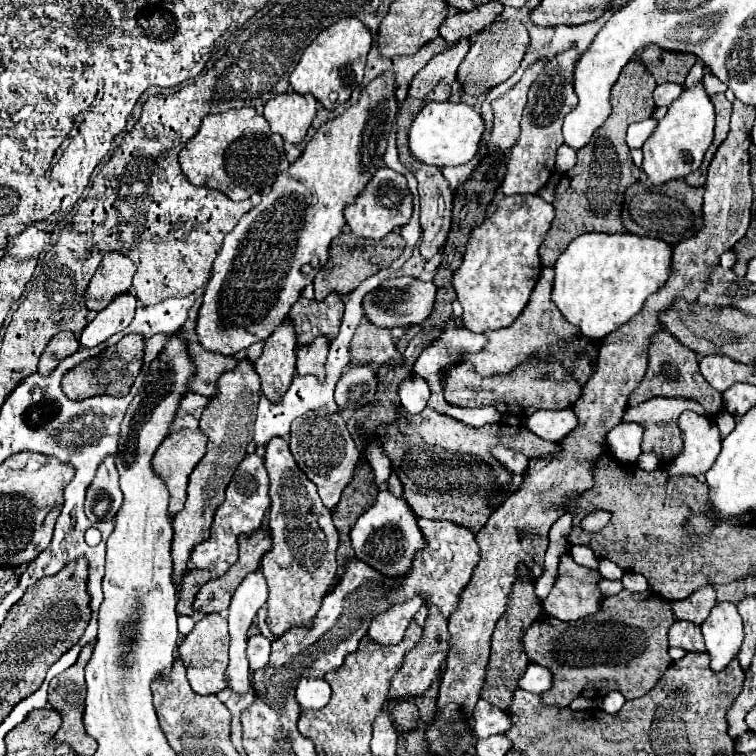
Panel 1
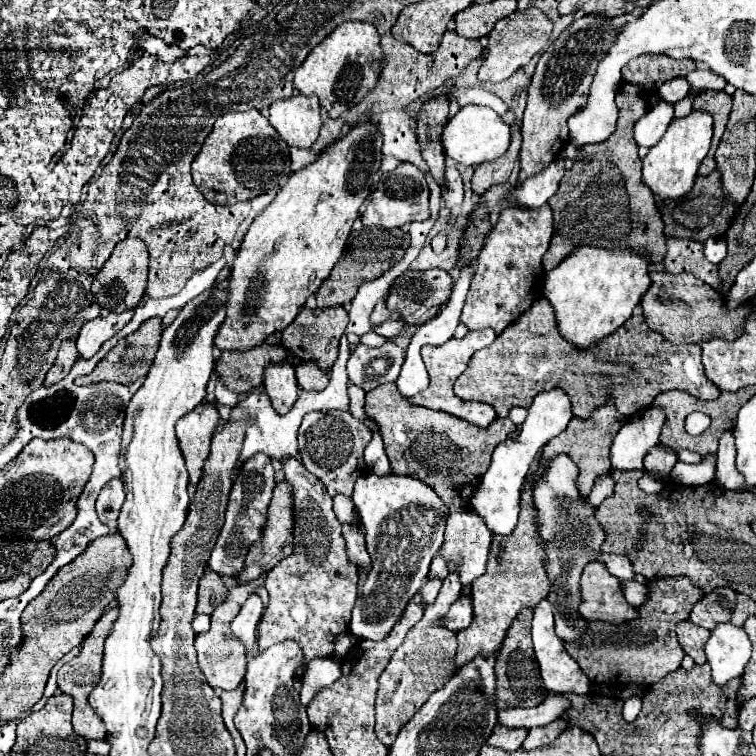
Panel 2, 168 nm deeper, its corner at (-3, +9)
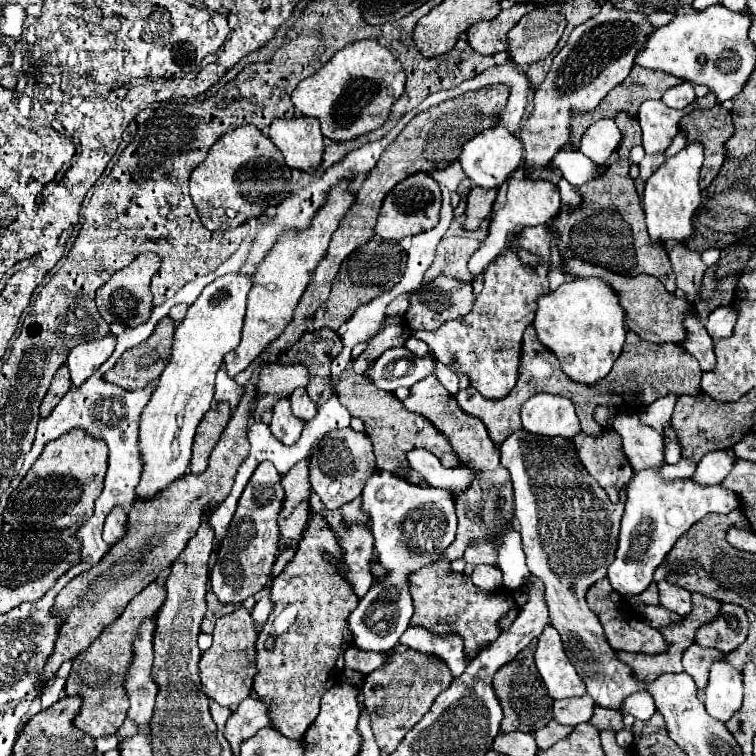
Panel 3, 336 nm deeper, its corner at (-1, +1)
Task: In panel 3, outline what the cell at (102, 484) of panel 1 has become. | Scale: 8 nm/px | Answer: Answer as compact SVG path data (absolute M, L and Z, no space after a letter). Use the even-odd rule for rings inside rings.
M119 507L113 509L105 521L105 529L103 529L103 539L109 547L113 547L115 543L119 543L125 535L125 527L127 527L127 513Z

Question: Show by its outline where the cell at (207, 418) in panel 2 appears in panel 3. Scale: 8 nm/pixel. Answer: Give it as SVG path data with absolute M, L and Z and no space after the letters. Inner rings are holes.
M217 403L213 409L209 409L199 423L199 429L195 433L195 445L193 445L193 457L191 457L191 473L203 473L207 469L207 459L217 445L225 425L231 419L231 407L229 403Z

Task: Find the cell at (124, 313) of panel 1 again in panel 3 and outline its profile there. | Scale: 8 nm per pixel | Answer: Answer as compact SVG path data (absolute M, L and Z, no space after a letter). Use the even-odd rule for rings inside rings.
M103 337L101 341L87 341L73 347L67 355L65 365L69 367L69 375L75 387L81 387L87 377L91 377L113 353L115 337Z

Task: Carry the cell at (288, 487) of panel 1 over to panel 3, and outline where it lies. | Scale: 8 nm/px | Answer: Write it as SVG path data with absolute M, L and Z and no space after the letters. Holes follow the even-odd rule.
M313 517L303 541L297 547L295 559L287 563L271 583L271 597L275 601L277 618L275 613L271 613L257 641L259 673L255 677L253 689L267 705L273 727L289 739L299 741L319 715L321 697L343 673L343 653L353 645L347 617L357 607L357 597L351 593L351 585L337 573L337 567L325 559L325 551L341 561L341 549L337 545L335 533L323 517ZM269 635L275 637L275 643L265 653L265 641Z

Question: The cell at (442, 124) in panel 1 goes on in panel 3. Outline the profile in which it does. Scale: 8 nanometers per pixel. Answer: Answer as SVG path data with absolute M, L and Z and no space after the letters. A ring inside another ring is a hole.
M503 125L487 129L485 133L479 133L479 137L467 141L467 145L463 145L463 151L459 155L459 163L467 173L467 177L475 185L485 189L501 187L511 177L511 173L517 167L521 167L521 161L523 161L523 143L515 135L511 135Z

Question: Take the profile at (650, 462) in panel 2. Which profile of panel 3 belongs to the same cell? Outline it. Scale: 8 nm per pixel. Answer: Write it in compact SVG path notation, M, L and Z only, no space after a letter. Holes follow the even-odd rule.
M637 411L619 413L613 421L613 429L623 439L623 451L633 469L649 469L663 465L663 437L649 425L639 423Z

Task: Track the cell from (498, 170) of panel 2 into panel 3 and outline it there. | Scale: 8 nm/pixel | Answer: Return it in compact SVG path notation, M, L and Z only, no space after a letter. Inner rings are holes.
M483 187L471 189L467 197L467 209L465 209L465 221L463 221L465 231L477 231L481 221L491 215L495 195L497 195L497 189L483 189Z

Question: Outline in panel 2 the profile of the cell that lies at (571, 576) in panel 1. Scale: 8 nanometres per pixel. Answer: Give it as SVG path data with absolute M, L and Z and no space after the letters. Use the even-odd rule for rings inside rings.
M591 561L583 567L579 613L589 621L629 621L637 615L637 611L625 601L619 579L599 561Z

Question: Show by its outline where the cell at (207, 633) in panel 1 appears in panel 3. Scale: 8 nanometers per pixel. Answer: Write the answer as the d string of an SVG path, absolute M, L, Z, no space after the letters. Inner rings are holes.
M239 607L217 621L213 631L213 645L203 653L199 661L199 675L201 675L203 693L209 699L217 701L221 707L235 709L243 699L251 695L253 679L257 675L255 671L257 635L259 635L259 627L253 623L253 617L245 607Z

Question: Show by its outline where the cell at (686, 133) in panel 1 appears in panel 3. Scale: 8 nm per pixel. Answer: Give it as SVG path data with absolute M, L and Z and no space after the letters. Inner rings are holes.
M699 143L687 145L675 157L667 159L645 183L643 191L643 211L647 219L649 237L653 243L685 243L695 237L693 215L701 205L701 189L699 189L699 169L703 161L703 147Z

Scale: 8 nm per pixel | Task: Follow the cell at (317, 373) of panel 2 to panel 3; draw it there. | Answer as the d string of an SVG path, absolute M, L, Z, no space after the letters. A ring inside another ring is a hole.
M295 389L295 393L291 395L291 411L301 421L309 421L317 413L317 409L315 409L315 405L311 405L311 399L307 397L305 389Z

